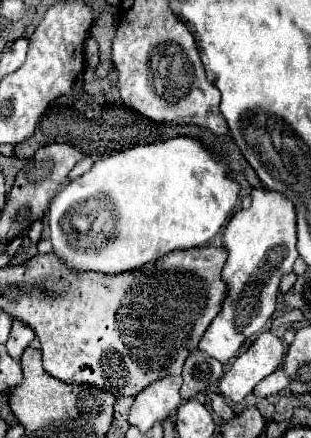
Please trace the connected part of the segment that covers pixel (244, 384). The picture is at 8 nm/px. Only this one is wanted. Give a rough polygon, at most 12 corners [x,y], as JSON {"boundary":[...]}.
{"boundary":[[270,331],[236,357],[220,393],[242,401],[280,367],[284,343]]}

